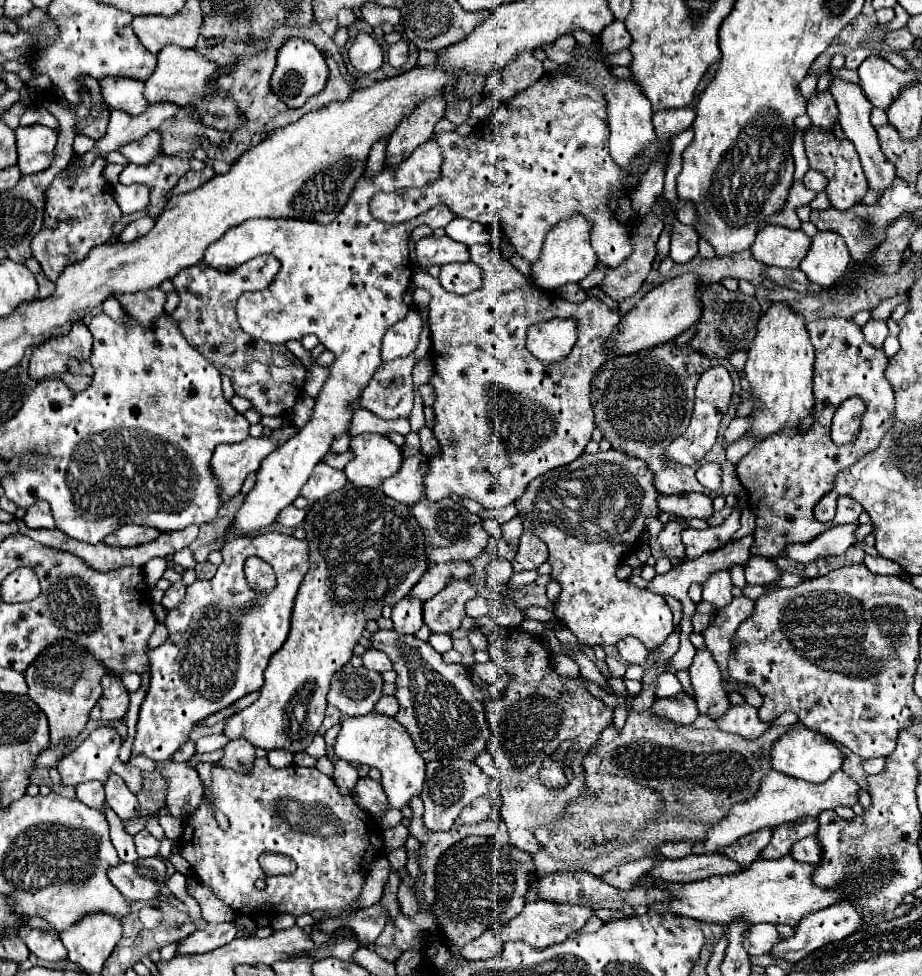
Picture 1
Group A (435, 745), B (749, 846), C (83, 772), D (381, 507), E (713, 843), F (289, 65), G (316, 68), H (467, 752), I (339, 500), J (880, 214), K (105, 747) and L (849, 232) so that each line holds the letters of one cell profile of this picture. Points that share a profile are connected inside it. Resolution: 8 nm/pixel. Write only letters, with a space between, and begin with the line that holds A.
A H
B
C K
D I
E
F G
J L

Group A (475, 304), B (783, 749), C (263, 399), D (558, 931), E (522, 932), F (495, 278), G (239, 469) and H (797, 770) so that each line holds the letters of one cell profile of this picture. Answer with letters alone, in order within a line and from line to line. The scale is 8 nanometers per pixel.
A F
B H
C
D E
G

